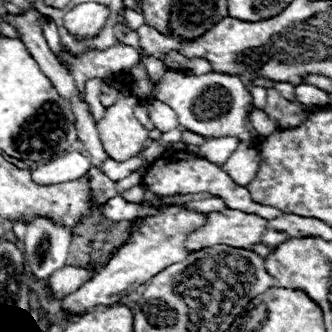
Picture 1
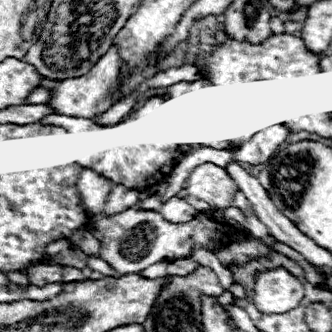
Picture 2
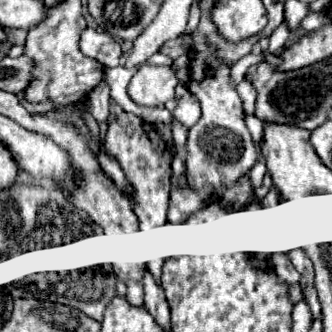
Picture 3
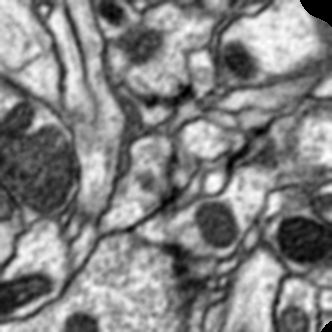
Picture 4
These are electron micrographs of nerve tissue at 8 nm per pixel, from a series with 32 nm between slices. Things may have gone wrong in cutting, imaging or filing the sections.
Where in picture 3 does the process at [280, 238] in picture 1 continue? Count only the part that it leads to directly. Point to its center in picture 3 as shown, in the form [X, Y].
[134, 295]

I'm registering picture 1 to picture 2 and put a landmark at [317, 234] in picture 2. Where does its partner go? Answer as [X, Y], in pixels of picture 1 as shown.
[34, 74]

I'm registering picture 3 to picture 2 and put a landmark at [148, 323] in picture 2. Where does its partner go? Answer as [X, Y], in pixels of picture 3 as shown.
[308, 124]

